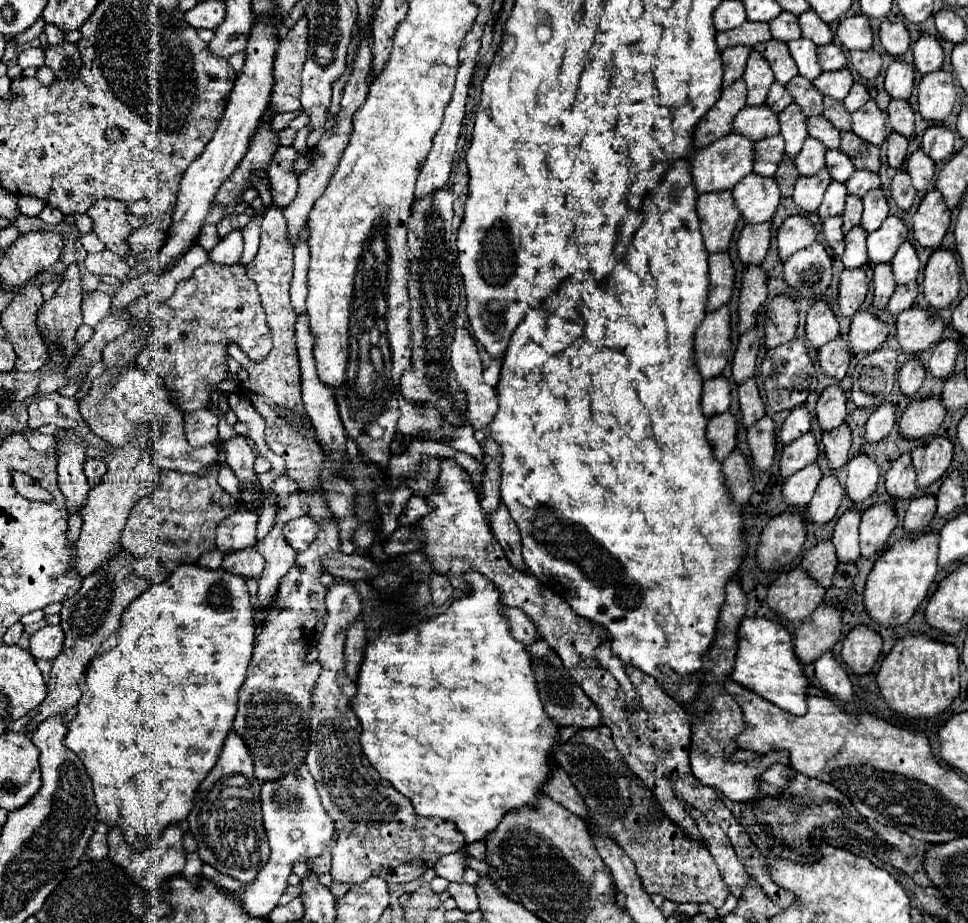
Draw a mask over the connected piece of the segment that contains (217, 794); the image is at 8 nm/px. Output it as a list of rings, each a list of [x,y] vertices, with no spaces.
[[[230,731],[218,763],[200,783],[194,797],[194,807],[188,815],[190,831],[198,843],[200,859],[242,883],[254,881],[256,873],[262,869],[270,855],[262,827],[260,785],[262,783],[254,779],[254,763],[246,741],[236,731]]]

